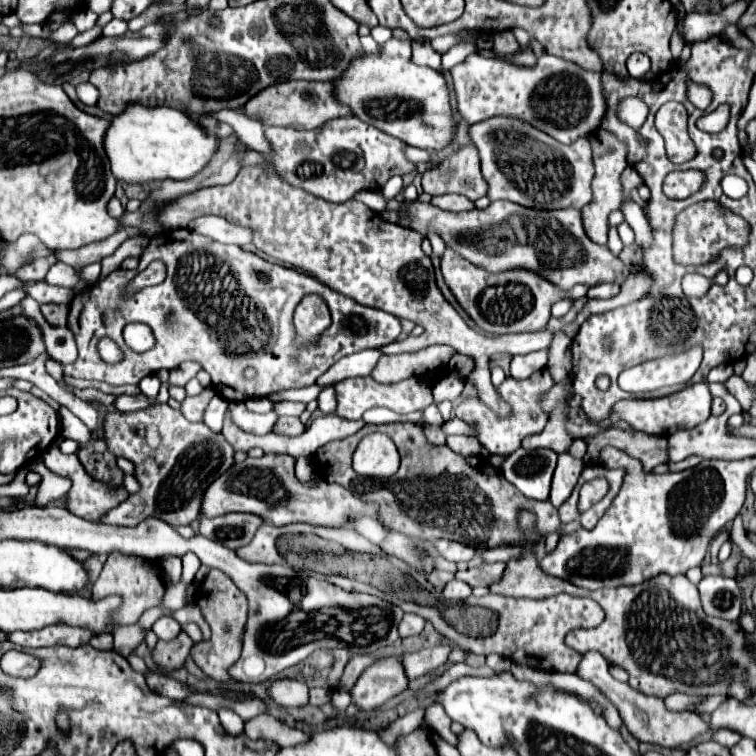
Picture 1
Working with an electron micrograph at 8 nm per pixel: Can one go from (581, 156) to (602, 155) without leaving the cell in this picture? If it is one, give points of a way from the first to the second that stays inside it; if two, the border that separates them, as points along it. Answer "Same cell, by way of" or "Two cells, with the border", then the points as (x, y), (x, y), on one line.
Two cells, with the border (581, 210), (585, 205), (588, 205), (593, 200), (592, 182), (595, 176), (595, 166), (593, 163), (592, 147), (588, 136)

